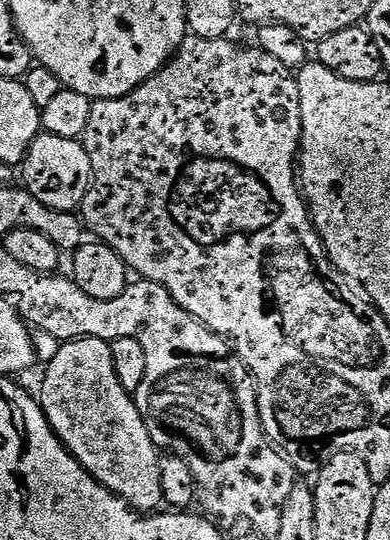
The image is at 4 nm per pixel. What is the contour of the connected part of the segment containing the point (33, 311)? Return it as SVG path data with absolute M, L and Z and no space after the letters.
M30 271L32 305L24 312L24 318L35 331L43 330L46 334L58 334L59 343L74 342L77 338L99 338L108 343L114 343L121 338L136 340L144 348L144 352L156 352L156 342L160 338L172 338L174 334L184 334L185 308L168 292L166 286L145 280L131 281L126 291L116 300L96 300L96 296L88 296L84 288L80 288L73 277L62 278L61 273L41 274Z

